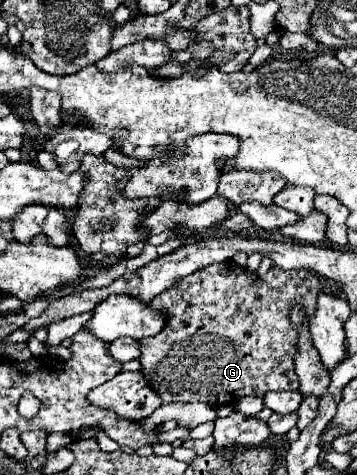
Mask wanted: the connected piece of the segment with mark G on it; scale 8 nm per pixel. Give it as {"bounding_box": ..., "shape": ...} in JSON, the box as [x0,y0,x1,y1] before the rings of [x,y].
{"bounding_box":[140,260,320,406],"shape":[[[262,260],[260,268],[256,272],[248,272],[246,268],[240,268],[234,262],[222,262],[222,264],[210,264],[198,272],[194,272],[192,276],[182,278],[182,282],[178,282],[174,288],[170,288],[168,292],[162,292],[162,296],[156,296],[150,306],[152,308],[162,308],[162,312],[166,312],[170,316],[170,324],[166,324],[166,328],[152,338],[142,340],[142,356],[140,356],[140,364],[142,364],[142,372],[146,374],[148,384],[162,396],[164,404],[170,402],[206,402],[210,406],[224,406],[224,404],[232,404],[234,396],[244,398],[244,396],[264,396],[270,390],[298,390],[298,376],[294,372],[294,352],[296,352],[296,342],[298,342],[298,332],[294,332],[294,324],[290,324],[288,312],[292,308],[292,304],[302,304],[306,308],[306,316],[312,316],[314,312],[314,304],[320,292],[320,278],[316,278],[312,272],[308,270],[280,270],[278,266],[274,266],[270,260]]]}

